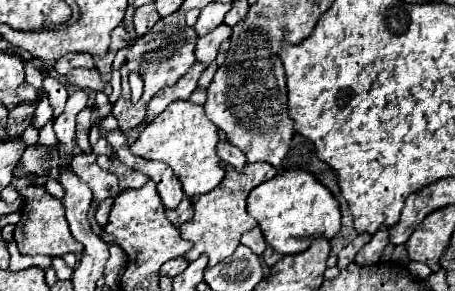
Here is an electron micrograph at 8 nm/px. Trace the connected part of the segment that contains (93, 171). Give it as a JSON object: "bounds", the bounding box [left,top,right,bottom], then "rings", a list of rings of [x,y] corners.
{"bounds":[70,153,120,235],"rings":[[[76,153],[70,163],[70,169],[92,189],[93,199],[88,212],[88,220],[92,229],[98,235],[102,235],[102,227],[96,223],[95,213],[102,199],[116,197],[120,193],[116,175],[100,169],[94,153]]]}

